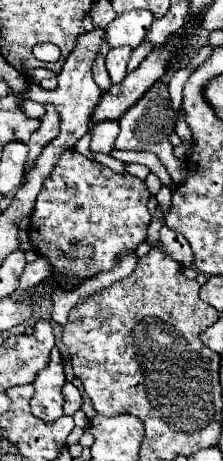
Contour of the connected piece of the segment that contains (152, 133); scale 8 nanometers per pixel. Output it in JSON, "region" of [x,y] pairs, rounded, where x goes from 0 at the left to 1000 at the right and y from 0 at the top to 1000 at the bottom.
{"region":[[[704,178],[686,182],[632,213],[605,230],[587,230],[534,260],[534,273],[543,273],[543,286],[516,304],[516,321],[534,325],[605,325],[605,330],[650,328],[686,330],[713,338],[713,347],[740,356],[740,364],[758,369],[767,377],[767,390],[785,399],[812,399],[830,390],[830,360],[812,347],[794,347],[776,338],[776,312],[758,308],[758,295],[785,286],[785,239],[776,239],[776,221],[758,213],[758,195],[749,195],[749,182],[740,178]]]}

